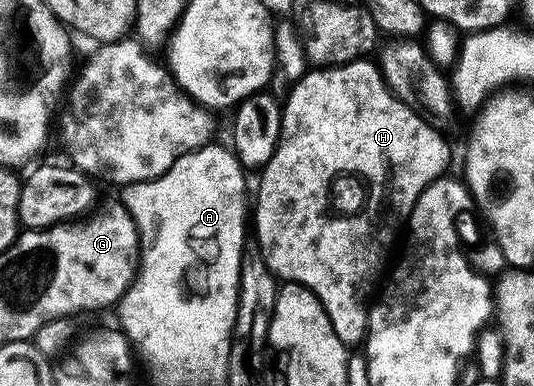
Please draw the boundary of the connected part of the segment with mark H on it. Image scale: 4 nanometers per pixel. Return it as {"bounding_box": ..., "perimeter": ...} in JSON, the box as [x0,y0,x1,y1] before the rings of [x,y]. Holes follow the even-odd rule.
{"bounding_box":[255,61,449,320],"perimeter":[[[369,61],[345,63],[339,69],[340,74],[346,75],[345,83],[349,86],[346,91],[341,83],[333,87],[333,78],[339,75],[336,67],[306,70],[292,84],[290,91],[293,92],[283,103],[281,138],[260,172],[261,184],[257,187],[255,243],[265,264],[278,280],[298,283],[314,291],[331,320],[336,320],[337,315],[345,319],[366,318],[365,286],[369,279],[365,275],[377,275],[381,271],[381,239],[377,236],[385,223],[381,211],[388,207],[402,207],[405,213],[412,211],[423,189],[442,178],[449,163],[445,152],[448,141],[441,139],[440,133],[429,127],[425,119],[417,123],[421,132],[413,131],[414,108],[402,103],[389,90],[376,62],[365,62]],[[301,119],[305,119],[305,143],[297,143]]]}

